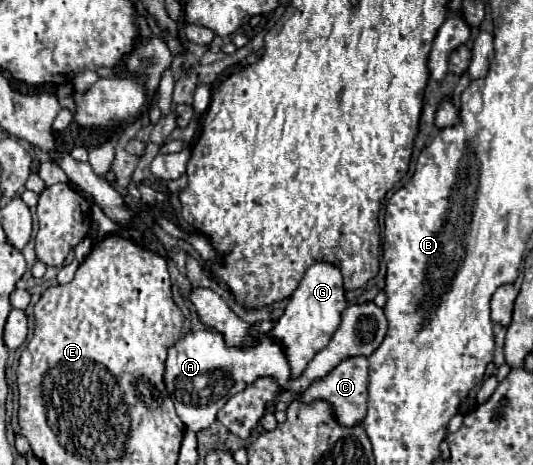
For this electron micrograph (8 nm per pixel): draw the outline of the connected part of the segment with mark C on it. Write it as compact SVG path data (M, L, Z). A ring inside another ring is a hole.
M351 356L341 360L327 376L315 380L307 390L303 390L297 400L299 402L313 402L313 400L325 400L333 406L333 416L343 426L357 426L363 422L367 414L367 356Z

